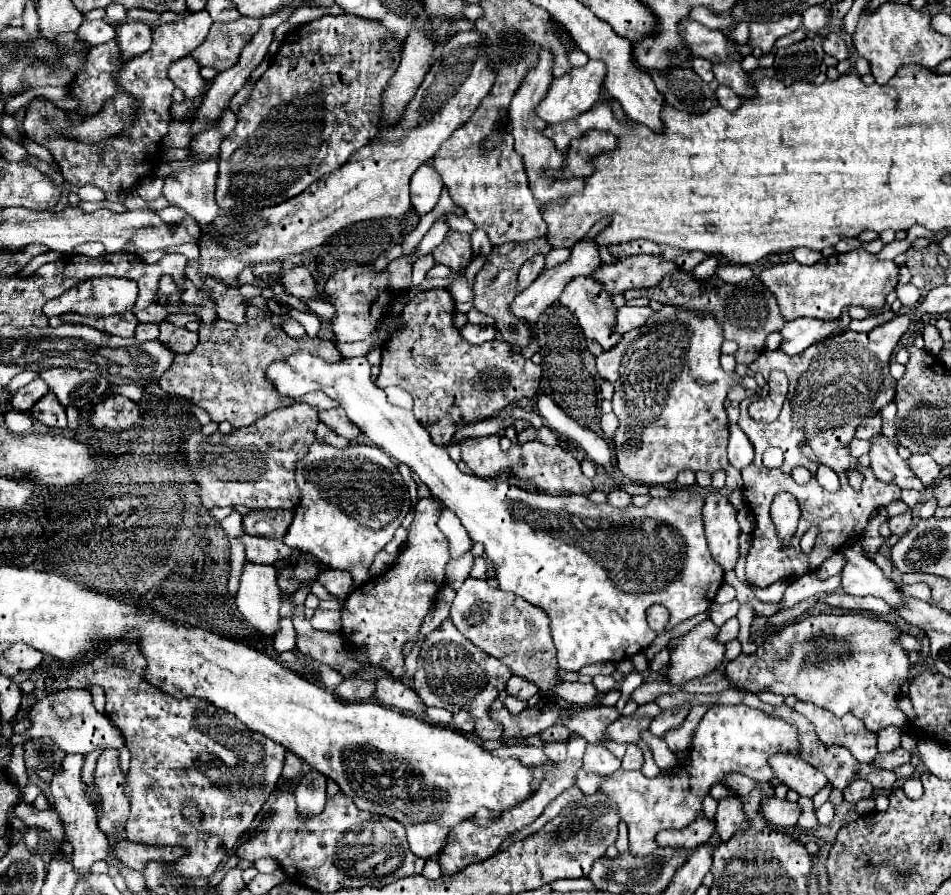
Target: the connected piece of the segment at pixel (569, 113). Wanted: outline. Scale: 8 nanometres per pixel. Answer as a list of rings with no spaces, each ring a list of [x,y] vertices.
[[[589,61],[585,67],[571,69],[563,77],[553,79],[547,95],[535,107],[535,115],[539,115],[539,119],[543,119],[547,125],[575,119],[577,115],[585,113],[599,101],[599,89],[603,85],[603,77],[605,77],[605,65],[601,61]]]

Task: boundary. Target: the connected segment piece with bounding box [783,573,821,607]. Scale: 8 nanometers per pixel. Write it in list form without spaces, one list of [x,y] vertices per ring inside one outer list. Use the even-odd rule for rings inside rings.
[[[807,573],[807,575],[795,579],[795,581],[787,587],[787,591],[785,591],[783,607],[793,607],[793,605],[797,605],[799,601],[803,601],[803,599],[815,595],[819,585],[821,585],[821,579],[817,579],[813,573],[811,573],[811,575]]]

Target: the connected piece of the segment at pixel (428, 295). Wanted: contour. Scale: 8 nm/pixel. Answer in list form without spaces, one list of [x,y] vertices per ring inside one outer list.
[[[427,289],[417,293],[403,309],[403,319],[407,321],[407,327],[395,337],[391,337],[381,351],[383,361],[381,373],[377,377],[377,385],[381,389],[385,385],[397,385],[413,397],[415,417],[427,427],[435,445],[447,445],[459,429],[457,423],[461,421],[473,423],[477,419],[483,419],[485,415],[499,411],[501,407],[507,407],[517,399],[537,397],[537,389],[541,383],[541,367],[525,359],[521,353],[515,353],[509,343],[503,343],[499,339],[483,345],[467,343],[453,327],[453,313],[455,303],[447,289]]]

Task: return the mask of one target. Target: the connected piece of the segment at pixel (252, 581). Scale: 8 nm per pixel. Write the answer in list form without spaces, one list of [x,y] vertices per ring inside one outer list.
[[[247,563],[243,567],[239,595],[235,601],[243,619],[265,637],[275,637],[279,631],[281,591],[277,587],[275,569],[267,565]]]

